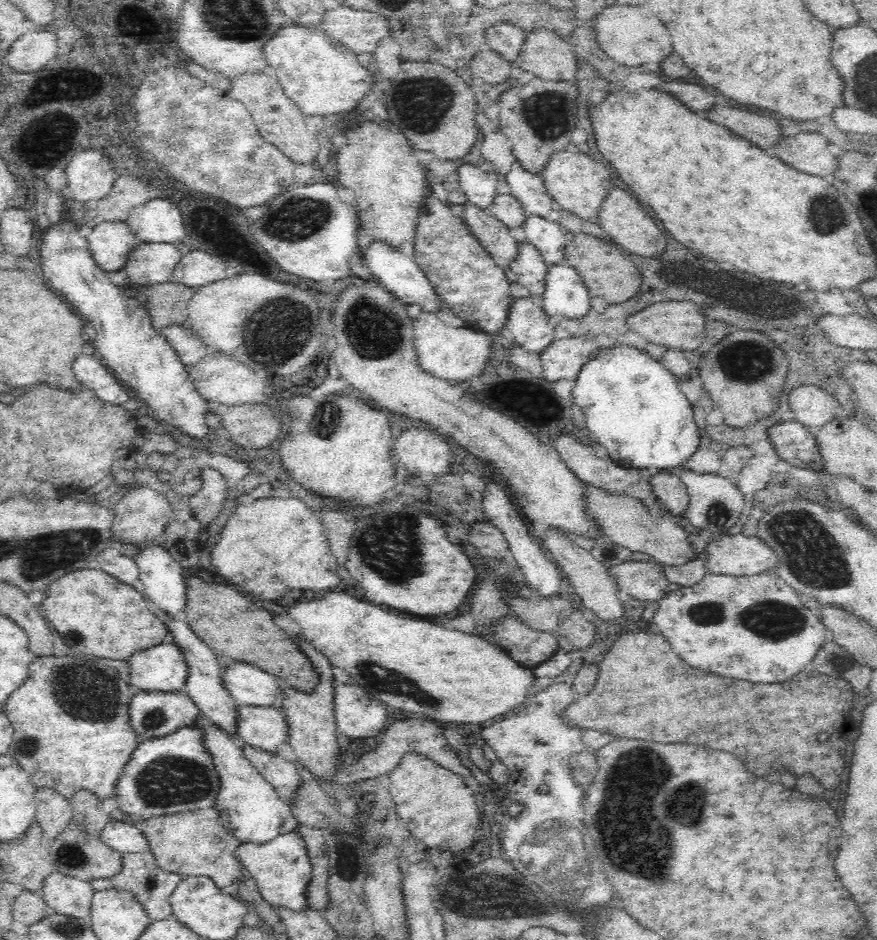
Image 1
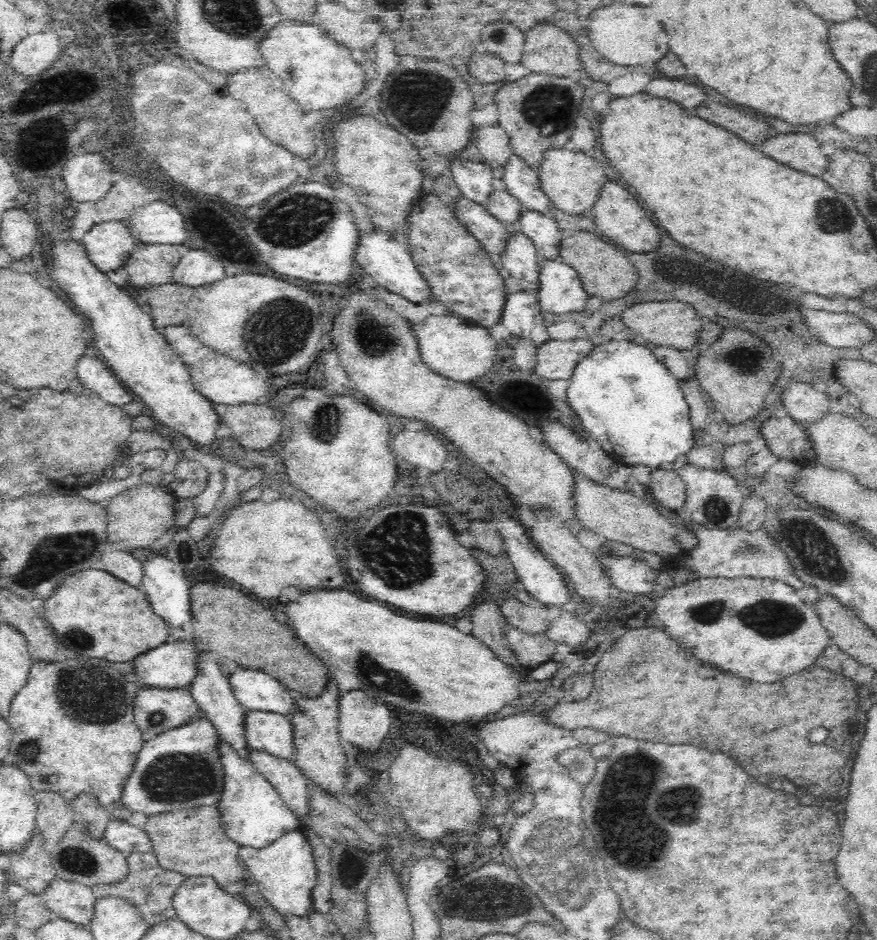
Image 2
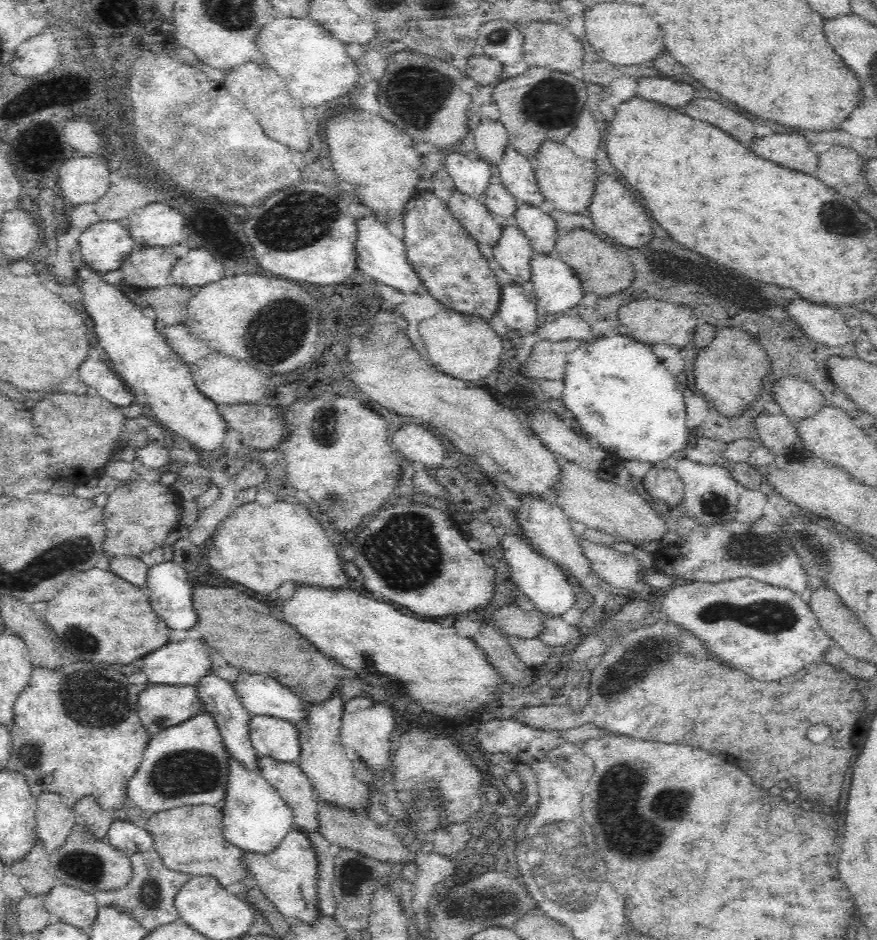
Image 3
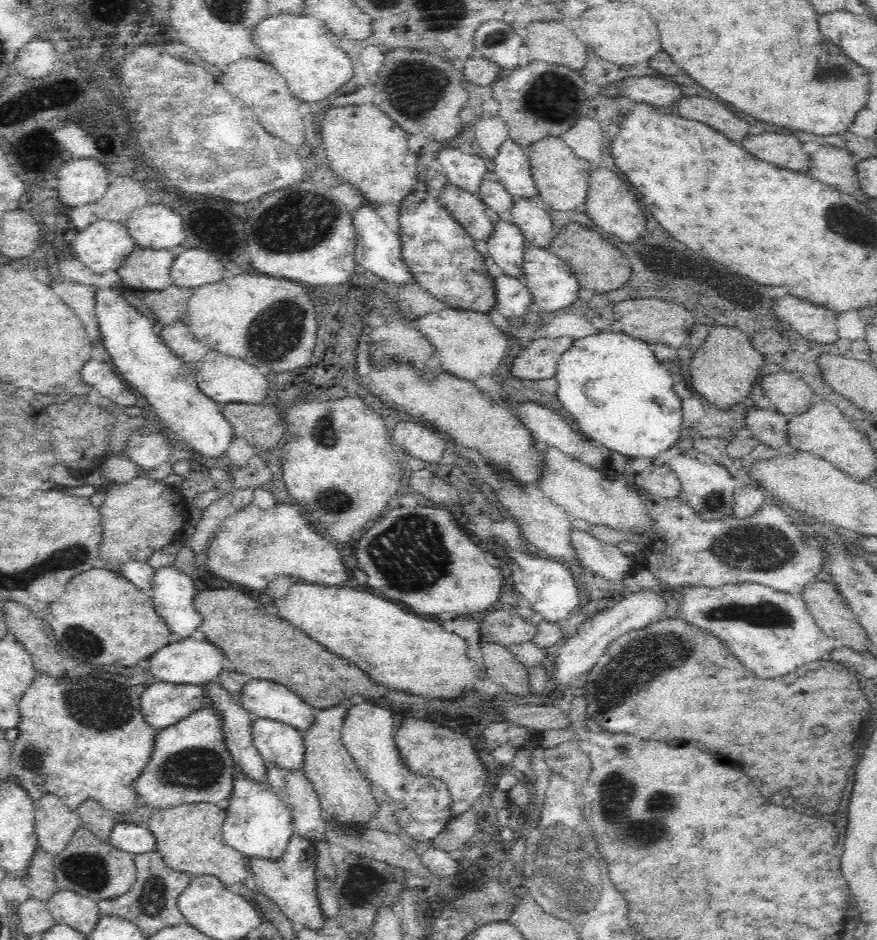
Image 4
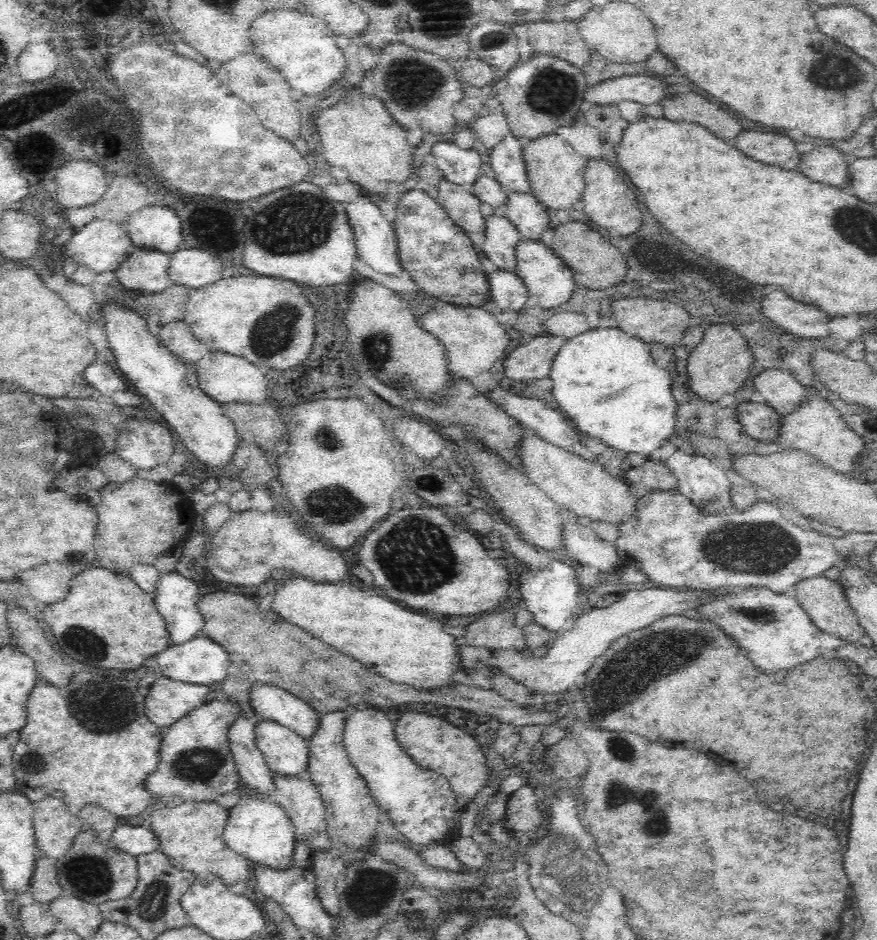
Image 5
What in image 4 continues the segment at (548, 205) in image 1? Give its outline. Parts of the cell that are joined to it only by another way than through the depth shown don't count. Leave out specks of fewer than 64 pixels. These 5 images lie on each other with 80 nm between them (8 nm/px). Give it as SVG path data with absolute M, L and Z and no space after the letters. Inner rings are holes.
M506 140L493 158L499 183L514 197L538 196L534 184L526 149L514 140Z

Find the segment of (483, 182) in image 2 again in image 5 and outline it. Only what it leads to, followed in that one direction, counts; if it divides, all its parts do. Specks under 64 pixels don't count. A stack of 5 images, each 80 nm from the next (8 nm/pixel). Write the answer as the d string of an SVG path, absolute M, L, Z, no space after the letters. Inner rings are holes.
M451 141L434 144L431 155L435 158L436 166L442 171L443 178L456 184L473 182L480 176L481 148L460 148Z

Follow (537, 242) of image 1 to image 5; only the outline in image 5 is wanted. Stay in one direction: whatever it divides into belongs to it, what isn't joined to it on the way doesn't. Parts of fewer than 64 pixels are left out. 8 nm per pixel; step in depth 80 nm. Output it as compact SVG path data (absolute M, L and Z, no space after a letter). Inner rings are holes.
M507 192L504 206L506 207L507 219L510 219L516 227L520 241L530 239L538 241L542 237L542 232L551 228L546 207L531 192Z

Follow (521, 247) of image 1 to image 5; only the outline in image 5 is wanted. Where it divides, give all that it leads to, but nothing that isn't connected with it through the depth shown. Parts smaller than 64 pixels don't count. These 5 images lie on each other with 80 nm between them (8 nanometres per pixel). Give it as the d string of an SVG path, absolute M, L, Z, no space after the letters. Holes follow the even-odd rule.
M490 214L484 218L484 242L481 252L500 269L516 271L515 244L520 241L516 227L504 216Z

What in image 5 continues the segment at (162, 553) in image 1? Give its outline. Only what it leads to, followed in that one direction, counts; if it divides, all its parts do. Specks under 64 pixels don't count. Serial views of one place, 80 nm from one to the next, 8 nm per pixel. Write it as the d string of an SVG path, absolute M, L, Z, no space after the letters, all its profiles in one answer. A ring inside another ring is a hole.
M176 572L161 574L155 595L156 607L165 619L169 644L192 640L203 630L205 621L198 609L198 586Z

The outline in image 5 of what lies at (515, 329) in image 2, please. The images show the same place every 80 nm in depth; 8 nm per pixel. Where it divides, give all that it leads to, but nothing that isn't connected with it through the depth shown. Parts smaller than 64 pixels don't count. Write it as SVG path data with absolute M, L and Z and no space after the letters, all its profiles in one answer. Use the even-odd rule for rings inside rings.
M499 269L487 273L487 279L489 298L496 302L496 306L502 312L506 310L518 312L533 301L517 271Z

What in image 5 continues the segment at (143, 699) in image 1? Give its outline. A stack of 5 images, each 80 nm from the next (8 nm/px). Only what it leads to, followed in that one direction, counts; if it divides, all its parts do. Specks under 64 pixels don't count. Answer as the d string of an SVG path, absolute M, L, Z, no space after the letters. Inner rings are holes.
M160 675L157 678L145 700L146 715L165 729L208 702L209 685L180 682Z

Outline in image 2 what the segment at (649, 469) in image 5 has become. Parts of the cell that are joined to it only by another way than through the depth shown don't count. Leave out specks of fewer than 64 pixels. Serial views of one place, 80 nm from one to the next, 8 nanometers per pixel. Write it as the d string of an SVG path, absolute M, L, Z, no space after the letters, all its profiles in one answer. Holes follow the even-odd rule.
M654 468L650 474L649 497L657 505L681 511L686 500L686 485L679 472Z

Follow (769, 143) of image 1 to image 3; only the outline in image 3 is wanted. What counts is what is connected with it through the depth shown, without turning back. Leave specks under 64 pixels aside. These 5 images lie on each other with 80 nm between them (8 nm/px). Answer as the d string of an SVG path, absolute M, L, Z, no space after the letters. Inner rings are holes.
M694 98L692 102L686 104L682 113L685 113L690 118L704 120L704 122L710 122L710 124L718 126L720 130L728 132L732 138L736 138L744 146L748 146L752 140L756 140L757 138L755 122L751 119L746 120L746 117L740 116L732 108L722 106L716 100L710 100L710 98Z

